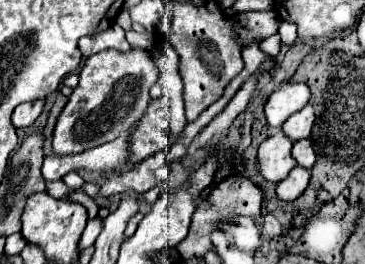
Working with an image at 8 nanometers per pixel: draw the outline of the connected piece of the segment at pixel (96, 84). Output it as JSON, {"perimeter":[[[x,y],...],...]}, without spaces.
{"perimeter":[[[135,48],[127,54],[121,54],[117,50],[103,50],[99,54],[93,54],[85,62],[79,86],[69,96],[69,102],[57,120],[53,132],[53,152],[61,156],[79,154],[129,132],[129,128],[149,106],[149,88],[155,82],[157,66],[141,48]]]}

